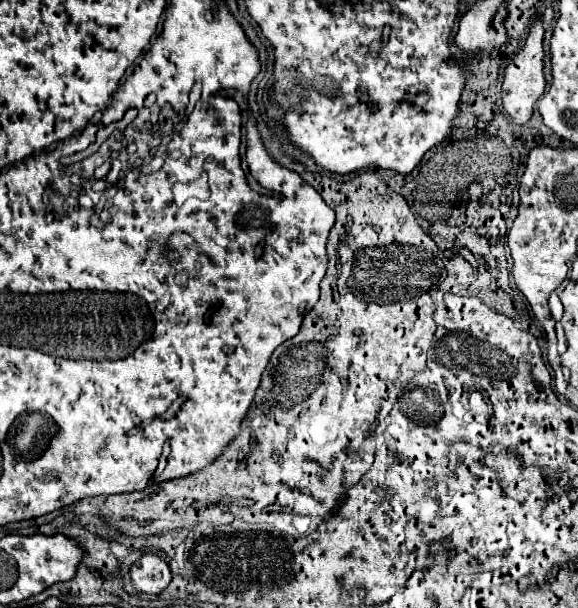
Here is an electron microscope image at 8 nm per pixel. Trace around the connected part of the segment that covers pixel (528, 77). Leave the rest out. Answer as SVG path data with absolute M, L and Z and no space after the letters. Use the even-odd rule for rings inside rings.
M537 20L533 22L527 42L523 46L523 50L509 62L509 66L505 68L505 80L503 80L503 110L507 116L513 118L513 122L517 124L525 124L531 114L533 114L533 106L539 100L539 96L545 90L545 76L543 76L543 22Z

